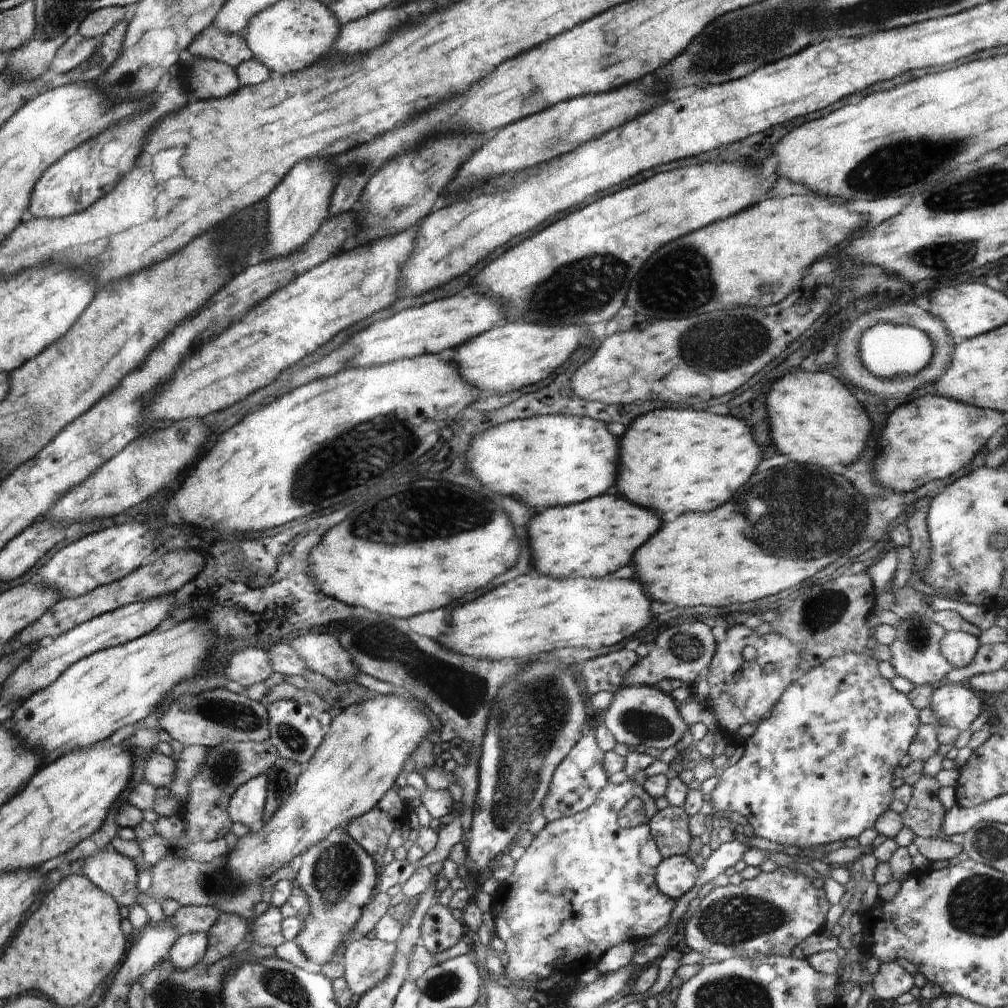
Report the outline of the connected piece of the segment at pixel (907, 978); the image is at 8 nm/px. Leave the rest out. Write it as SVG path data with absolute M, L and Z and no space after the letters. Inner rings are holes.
M897 962L880 964L874 974L872 992L879 1000L894 1002L914 986L913 976Z

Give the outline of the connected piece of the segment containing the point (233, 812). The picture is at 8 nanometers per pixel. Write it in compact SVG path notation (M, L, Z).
M262 773L251 778L232 795L228 806L230 818L249 828L253 822L262 821L267 796L267 776Z

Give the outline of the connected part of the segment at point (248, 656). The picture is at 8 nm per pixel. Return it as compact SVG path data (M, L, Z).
M255 646L239 650L225 670L228 680L234 680L244 687L255 682L264 682L273 673L270 655Z

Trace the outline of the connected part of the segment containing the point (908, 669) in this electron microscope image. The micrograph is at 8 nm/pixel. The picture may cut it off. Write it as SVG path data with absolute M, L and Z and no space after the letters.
M928 609L924 614L913 614L903 616L894 625L896 629L896 640L888 645L891 650L889 662L894 667L898 676L910 680L915 686L918 685L939 685L944 683L944 678L951 671L952 666L946 662L941 653L942 630L937 622L930 617L934 610Z

